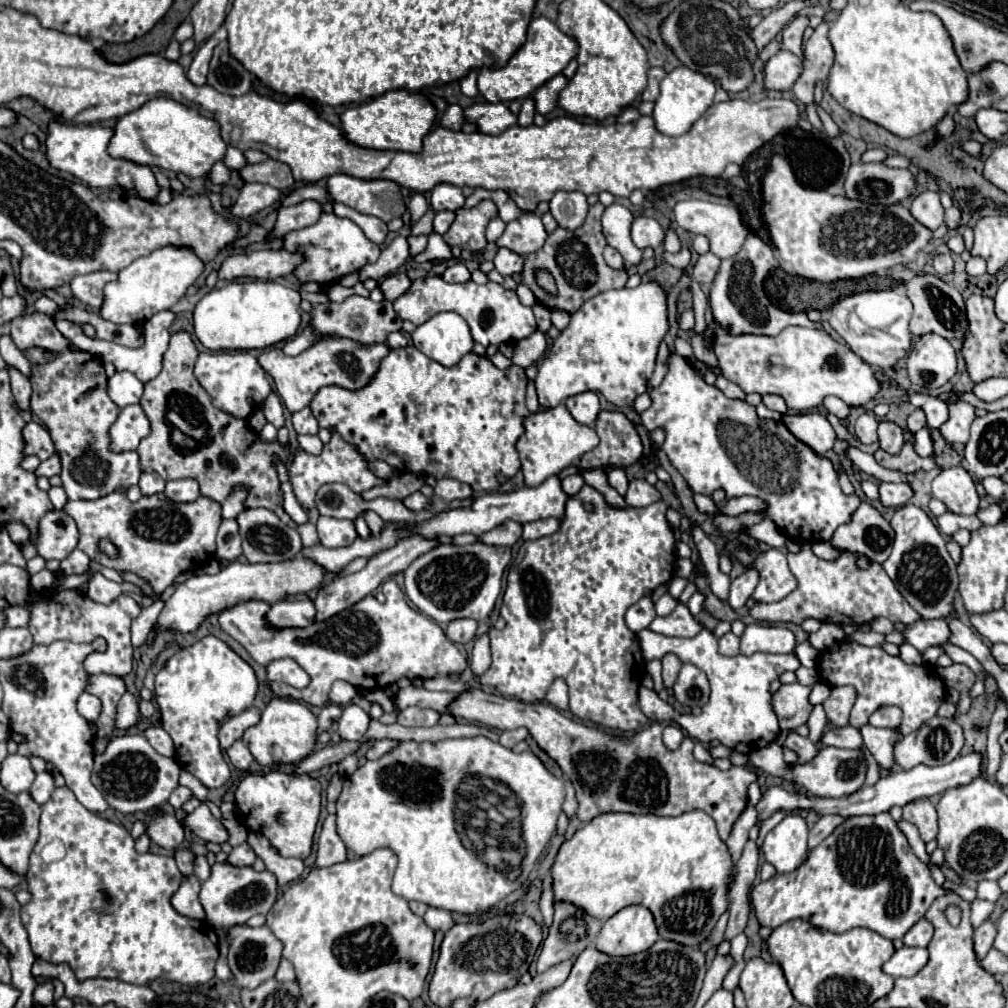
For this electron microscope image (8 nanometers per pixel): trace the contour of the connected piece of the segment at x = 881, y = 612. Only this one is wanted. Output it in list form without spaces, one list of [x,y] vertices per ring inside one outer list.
[[[809,543],[803,545],[797,555],[787,555],[789,569],[799,581],[797,589],[777,603],[755,603],[749,609],[749,615],[757,621],[797,625],[807,617],[819,619],[821,623],[839,623],[839,615],[845,615],[855,625],[869,623],[875,617],[887,617],[891,623],[919,621],[919,613],[903,599],[903,595],[899,595],[897,587],[891,583],[891,577],[879,563],[871,563],[869,569],[859,569],[855,559],[855,553],[843,551],[837,561],[823,561],[813,555]]]

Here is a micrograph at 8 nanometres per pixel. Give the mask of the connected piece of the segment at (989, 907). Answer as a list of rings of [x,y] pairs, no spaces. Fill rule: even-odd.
[[[975,899],[971,903],[971,923],[973,923],[973,927],[979,927],[989,917],[991,911],[993,911],[993,903],[983,901],[983,899]]]

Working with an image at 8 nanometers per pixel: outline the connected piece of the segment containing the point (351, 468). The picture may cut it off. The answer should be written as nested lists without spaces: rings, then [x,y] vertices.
[[[333,433],[331,441],[325,445],[325,451],[319,457],[309,455],[305,451],[297,451],[295,457],[293,457],[293,463],[289,467],[289,475],[291,475],[291,485],[293,485],[293,491],[297,495],[297,501],[305,509],[313,509],[313,497],[319,491],[319,487],[325,485],[325,483],[341,481],[341,483],[349,485],[355,493],[363,493],[363,491],[367,491],[367,489],[383,483],[383,479],[377,479],[369,471],[367,461],[361,459],[361,455],[357,453],[357,449],[353,445],[345,443],[337,433]]]

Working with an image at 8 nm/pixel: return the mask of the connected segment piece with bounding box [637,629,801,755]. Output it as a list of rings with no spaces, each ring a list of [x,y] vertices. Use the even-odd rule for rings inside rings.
[[[651,629],[639,631],[639,645],[643,651],[645,661],[661,659],[665,653],[675,653],[681,663],[693,663],[699,669],[707,673],[707,679],[711,683],[711,697],[703,707],[701,715],[683,715],[677,713],[667,701],[661,701],[654,690],[641,686],[638,691],[638,703],[641,711],[651,721],[669,721],[679,725],[687,731],[689,737],[709,743],[711,739],[719,739],[725,747],[737,751],[737,753],[753,753],[761,747],[767,747],[773,743],[779,735],[779,723],[775,719],[775,709],[771,707],[771,681],[779,679],[785,671],[797,671],[801,667],[795,653],[785,655],[767,655],[767,653],[755,653],[749,657],[723,657],[717,651],[717,637],[703,629],[693,639],[681,639],[681,637],[667,637],[653,633]]]

